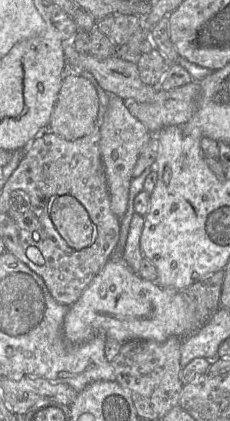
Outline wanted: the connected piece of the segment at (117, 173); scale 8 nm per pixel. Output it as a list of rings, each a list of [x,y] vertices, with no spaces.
[[[113,93],[108,94],[107,111],[100,128],[100,151],[110,193],[111,209],[121,221],[127,209],[133,169],[141,151],[150,140],[152,133],[140,120],[132,115],[124,99]]]

